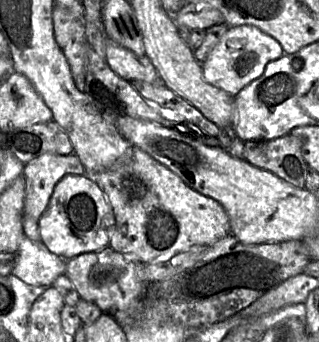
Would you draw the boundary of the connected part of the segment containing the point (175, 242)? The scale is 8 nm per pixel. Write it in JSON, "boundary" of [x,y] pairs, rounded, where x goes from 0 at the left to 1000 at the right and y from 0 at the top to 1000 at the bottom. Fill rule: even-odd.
{"boundary":[[[408,424],[408,442],[354,482],[273,512],[320,553],[354,614],[361,646],[339,722],[414,760],[455,772],[524,760],[602,719],[658,716],[724,684],[715,626],[687,591],[596,550],[558,512],[433,430]]]}

